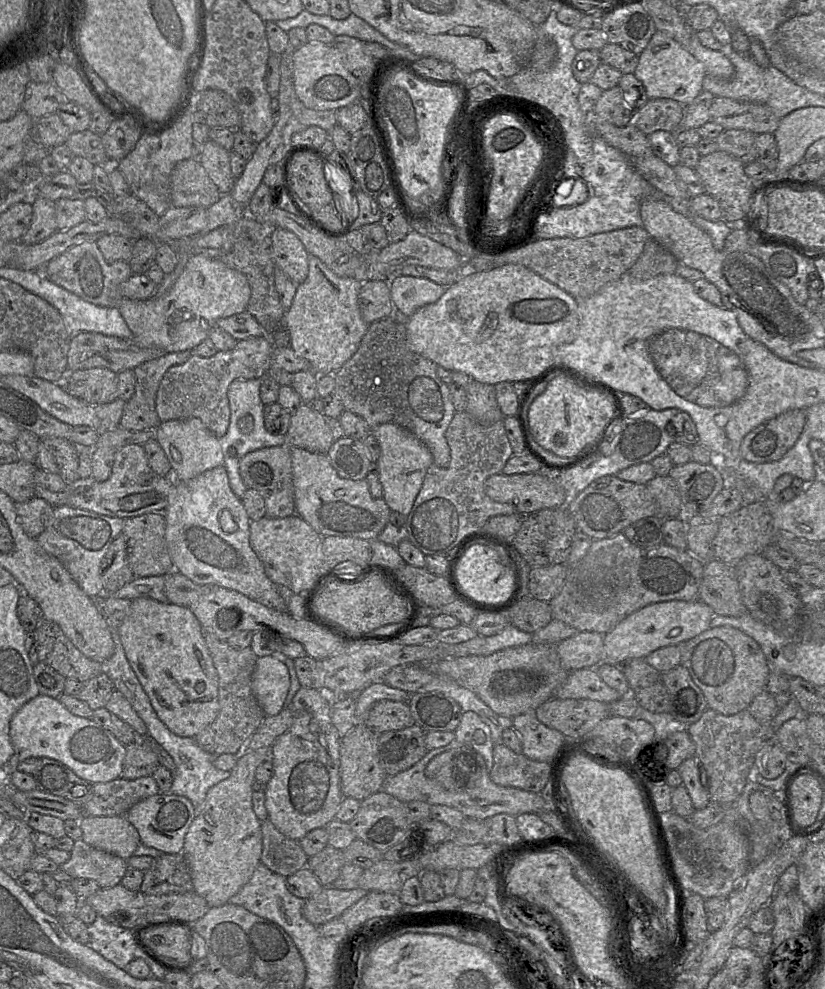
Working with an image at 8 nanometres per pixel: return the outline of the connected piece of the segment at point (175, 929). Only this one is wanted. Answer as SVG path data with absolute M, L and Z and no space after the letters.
M171 922L149 925L139 932L140 940L163 958L183 963L190 955L186 928Z

